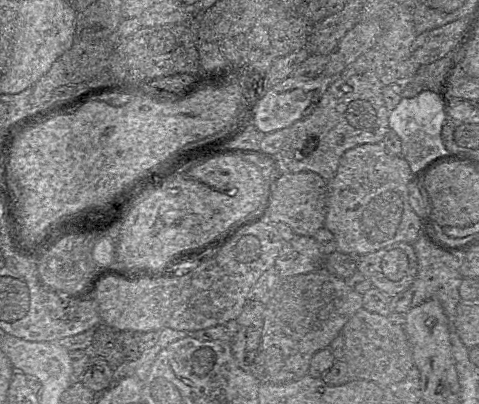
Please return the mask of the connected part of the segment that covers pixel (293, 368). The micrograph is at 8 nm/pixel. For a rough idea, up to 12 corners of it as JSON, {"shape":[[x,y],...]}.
{"shape":[[325,269],[281,278],[265,305],[259,383],[308,374],[362,308]]}

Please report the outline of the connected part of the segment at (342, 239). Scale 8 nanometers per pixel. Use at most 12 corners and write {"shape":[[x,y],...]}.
{"shape":[[382,143],[340,158],[324,227],[363,256],[419,238],[412,170]]}

